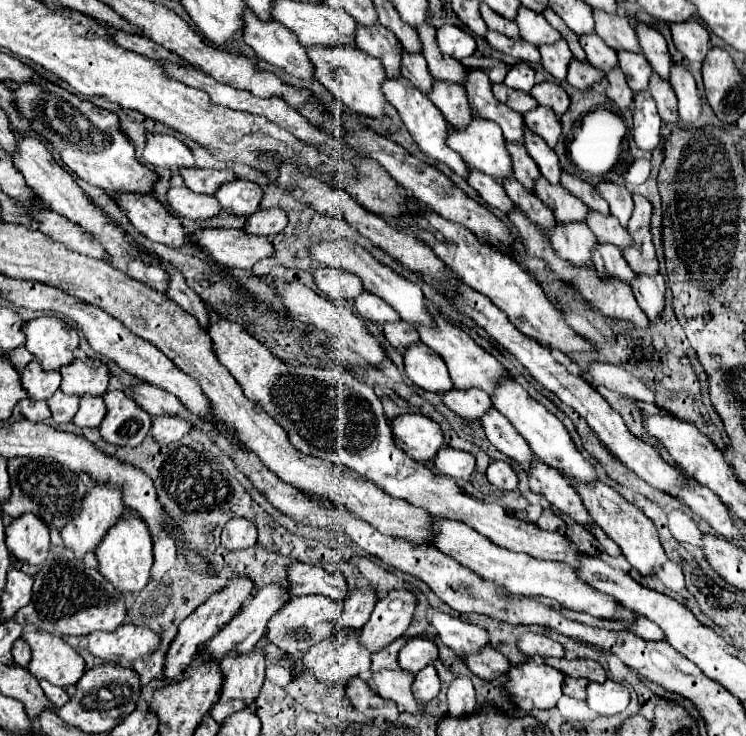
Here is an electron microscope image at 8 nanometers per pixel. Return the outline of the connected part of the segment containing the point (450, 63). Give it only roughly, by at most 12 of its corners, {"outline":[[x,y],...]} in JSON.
{"outline":[[435,26],[417,28],[433,78],[463,84],[465,66],[437,48]]}

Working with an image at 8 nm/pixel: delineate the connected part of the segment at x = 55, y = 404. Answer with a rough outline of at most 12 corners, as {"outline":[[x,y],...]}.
{"outline":[[57,390],[47,406],[57,424],[71,422],[79,396]]}

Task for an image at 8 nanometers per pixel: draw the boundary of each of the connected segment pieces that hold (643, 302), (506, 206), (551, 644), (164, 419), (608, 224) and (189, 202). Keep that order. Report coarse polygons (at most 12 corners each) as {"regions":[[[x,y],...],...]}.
{"regions":[[[637,276],[633,294],[657,320],[665,304],[663,276]],[[469,168],[471,188],[487,204],[507,212],[513,208],[503,186]],[[523,634],[519,650],[533,656],[565,656],[565,648],[543,636]],[[173,414],[153,416],[151,436],[159,444],[181,440],[189,420]],[[589,210],[585,224],[599,242],[631,244],[615,216]],[[169,190],[171,208],[189,220],[211,220],[221,212],[215,196]]]}

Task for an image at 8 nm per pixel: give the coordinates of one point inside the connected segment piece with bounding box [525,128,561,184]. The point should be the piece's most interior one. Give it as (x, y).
(546, 159)

